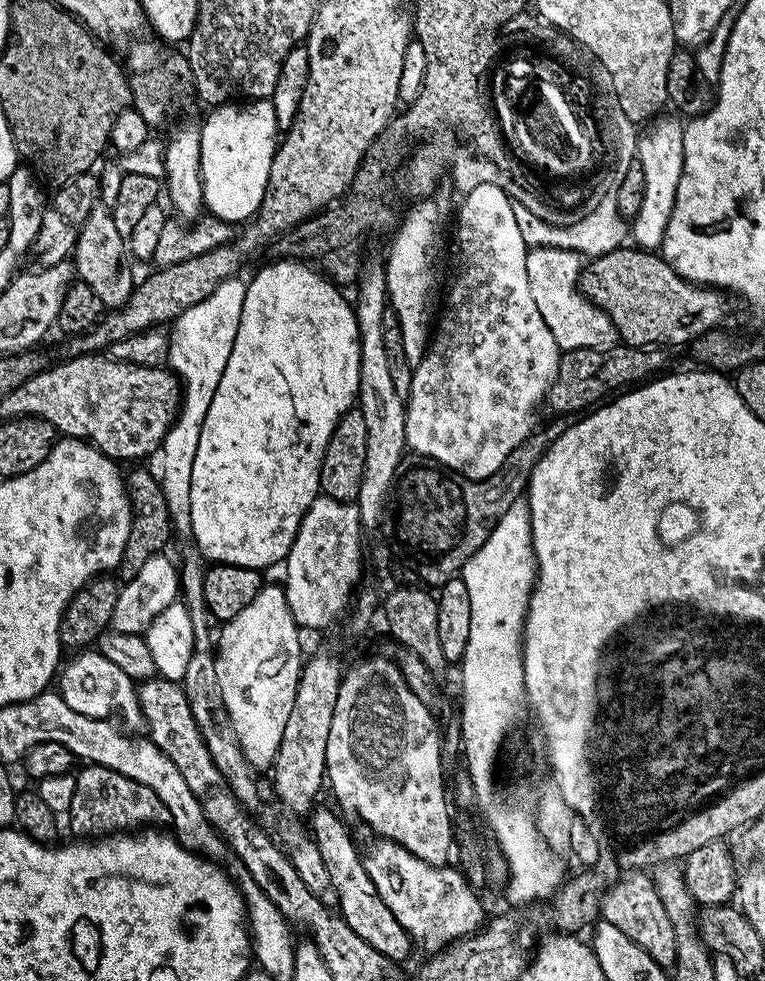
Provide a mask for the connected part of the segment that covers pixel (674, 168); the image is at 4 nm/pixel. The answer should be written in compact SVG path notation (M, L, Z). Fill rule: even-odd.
M660 114L639 133L636 142L636 159L640 160L645 174L645 192L642 194L641 209L630 224L630 236L645 250L659 249L664 240L664 231L670 214L674 210L676 187L682 178L684 165L684 125L679 115Z

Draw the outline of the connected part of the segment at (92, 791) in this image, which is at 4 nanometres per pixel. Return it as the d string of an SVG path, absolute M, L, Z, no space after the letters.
M85 763L83 767L81 772L75 773L74 798L66 814L66 820L76 835L73 837L103 838L145 826L164 826L171 821L170 810L166 810L162 798L158 798L150 786L142 786L142 782L134 782L134 778L126 778L126 774L118 774L118 770L110 770L101 764Z

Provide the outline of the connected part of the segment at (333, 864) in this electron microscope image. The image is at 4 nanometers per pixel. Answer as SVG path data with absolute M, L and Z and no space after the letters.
M313 807L310 813L310 835L318 846L318 854L322 854L322 862L330 873L330 880L334 882L338 914L348 923L350 930L354 930L358 938L370 942L370 946L374 946L378 954L390 961L401 962L400 960L406 959L412 948L414 949L412 937L404 929L402 922L398 922L398 918L390 914L390 906L386 906L386 902L382 902L382 898L376 893L370 874L366 874L361 849L356 849L356 840L352 837L352 832L344 825L345 817L335 807L320 807Z

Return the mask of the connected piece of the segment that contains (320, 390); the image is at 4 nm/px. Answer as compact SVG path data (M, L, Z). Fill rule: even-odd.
M276 258L271 262L273 264L266 265L252 281L247 281L234 350L230 350L230 362L226 362L222 382L218 382L218 390L214 390L214 402L210 402L210 410L206 410L206 422L202 422L202 435L198 437L198 450L194 453L194 470L190 473L190 534L196 538L197 550L205 561L212 564L233 564L257 570L287 561L306 510L321 495L320 463L330 442L330 434L334 434L334 426L341 414L353 407L360 395L360 335L356 310L349 297L347 300L340 293L343 291L311 263L287 258Z

